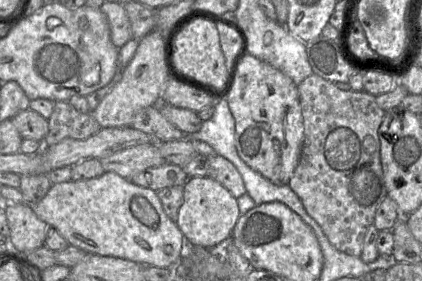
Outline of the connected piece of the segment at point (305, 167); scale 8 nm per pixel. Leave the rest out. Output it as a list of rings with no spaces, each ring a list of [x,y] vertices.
[[[316,74],[308,76],[297,87],[304,123],[304,141],[298,165],[289,180],[288,185],[300,198],[307,213],[319,224],[329,242],[341,252],[355,257],[360,257],[367,229],[373,224],[376,210],[387,196],[387,188],[380,159],[380,140],[378,135],[378,130],[383,121],[385,111],[377,105],[376,96],[364,90],[341,90],[335,83],[327,81]]]

